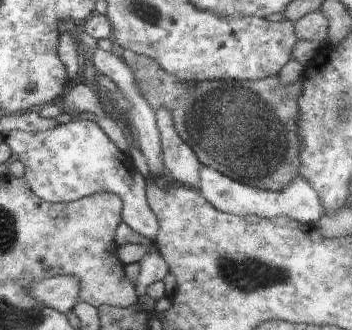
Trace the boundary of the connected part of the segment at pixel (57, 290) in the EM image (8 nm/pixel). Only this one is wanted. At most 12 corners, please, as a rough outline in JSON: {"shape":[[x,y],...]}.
{"shape":[[75,276],[33,281],[27,289],[42,304],[65,314],[78,303]]}

